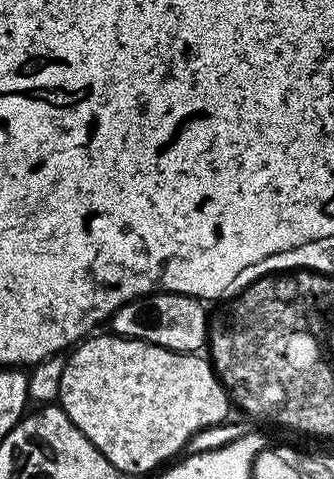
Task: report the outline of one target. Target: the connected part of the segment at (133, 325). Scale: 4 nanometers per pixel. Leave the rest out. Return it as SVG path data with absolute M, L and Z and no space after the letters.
M149 293L135 301L124 303L110 318L109 328L120 337L130 337L134 341L147 341L177 353L198 353L208 334L208 312L197 296L189 297L179 293Z

